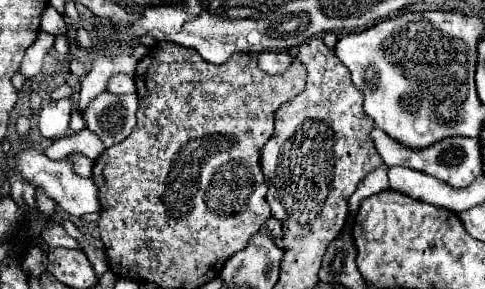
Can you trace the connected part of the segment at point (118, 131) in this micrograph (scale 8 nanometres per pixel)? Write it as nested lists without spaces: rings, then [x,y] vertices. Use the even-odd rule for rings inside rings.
[[[103,92],[95,96],[81,112],[85,126],[101,136],[105,148],[125,140],[135,128],[135,112],[139,98],[135,94],[111,94]]]

